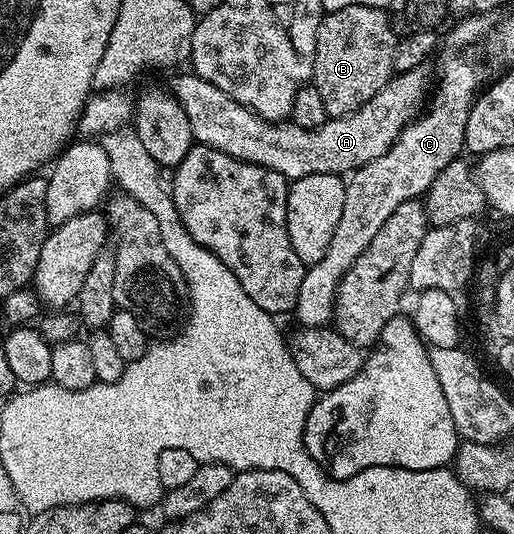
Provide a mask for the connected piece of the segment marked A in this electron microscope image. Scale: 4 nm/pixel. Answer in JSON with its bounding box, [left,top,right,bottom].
[169,65,433,180]

